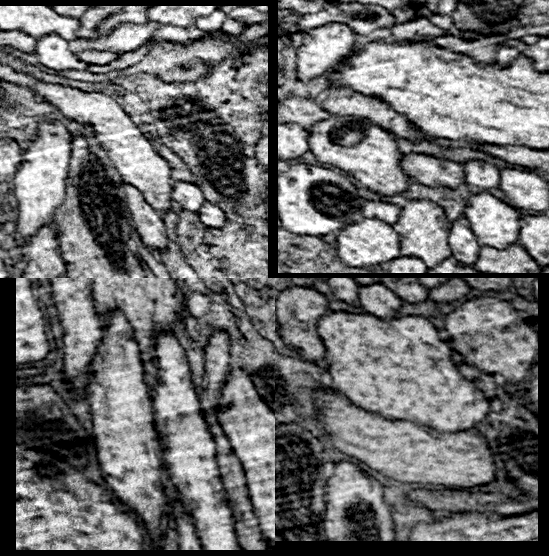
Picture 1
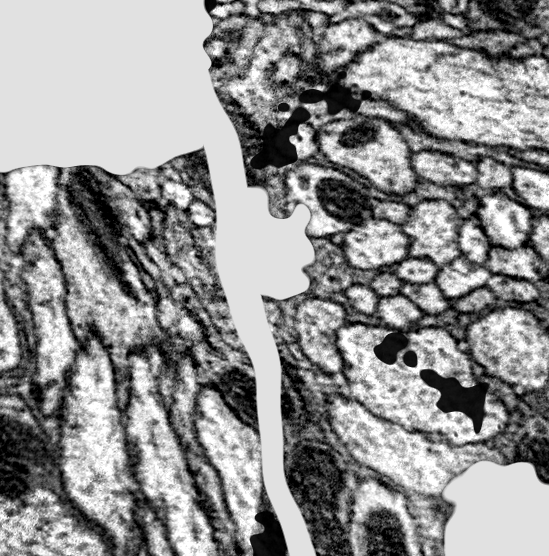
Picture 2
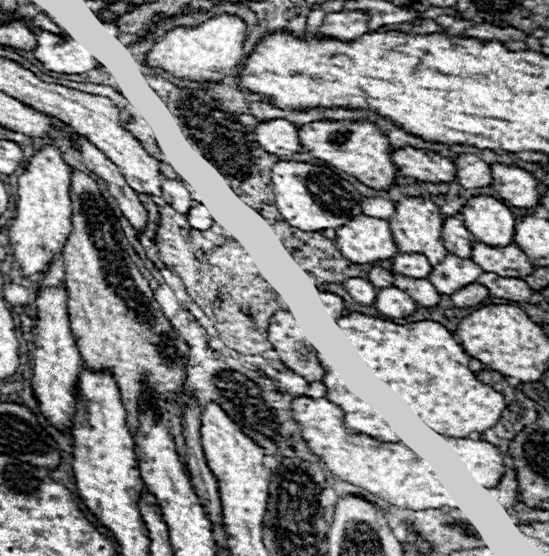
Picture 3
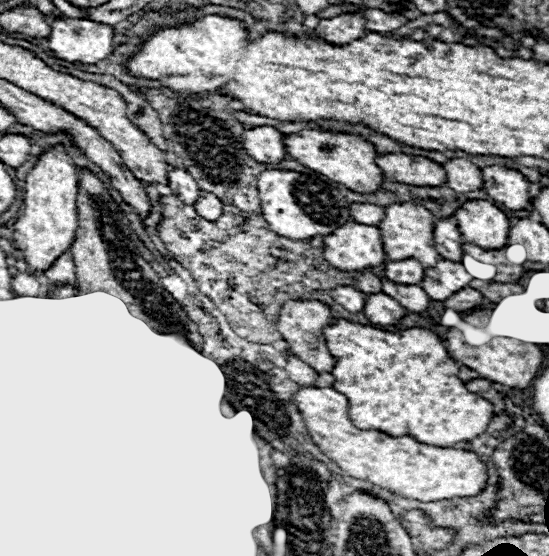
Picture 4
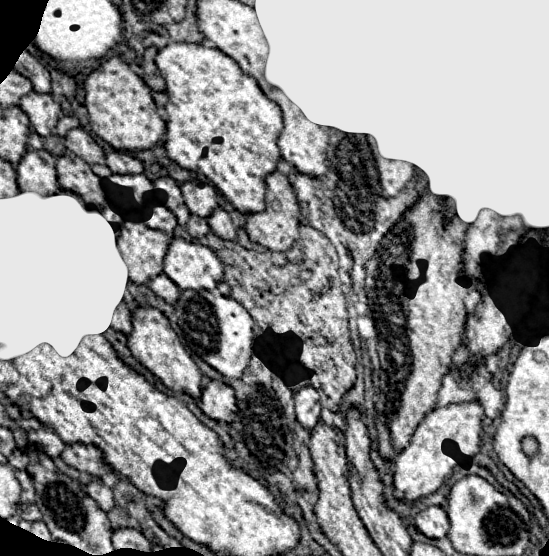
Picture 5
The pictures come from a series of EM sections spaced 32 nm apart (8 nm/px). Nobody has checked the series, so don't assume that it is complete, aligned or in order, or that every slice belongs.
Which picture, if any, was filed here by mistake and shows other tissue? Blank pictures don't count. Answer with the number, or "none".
none

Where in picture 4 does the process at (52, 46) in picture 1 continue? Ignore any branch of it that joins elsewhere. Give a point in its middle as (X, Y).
(79, 41)

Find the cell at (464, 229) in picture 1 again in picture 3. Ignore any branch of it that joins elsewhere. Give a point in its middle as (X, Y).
(456, 236)

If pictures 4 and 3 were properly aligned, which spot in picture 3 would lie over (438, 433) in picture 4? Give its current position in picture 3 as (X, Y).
(448, 424)

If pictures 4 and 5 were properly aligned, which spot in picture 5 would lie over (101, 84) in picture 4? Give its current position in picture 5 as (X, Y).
(324, 534)

